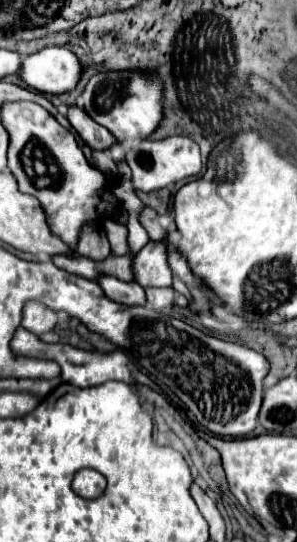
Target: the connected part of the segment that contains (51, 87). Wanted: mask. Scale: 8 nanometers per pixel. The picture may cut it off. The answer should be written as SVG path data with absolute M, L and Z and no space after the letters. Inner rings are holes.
M43 47L25 57L19 69L19 77L35 91L45 95L71 91L79 77L79 59L65 47Z

